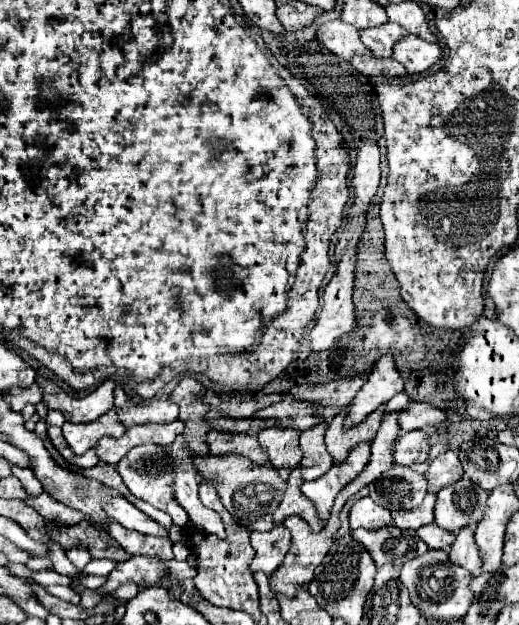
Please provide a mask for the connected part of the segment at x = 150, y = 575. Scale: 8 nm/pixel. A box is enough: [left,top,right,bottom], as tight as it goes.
[99,557,167,593]

